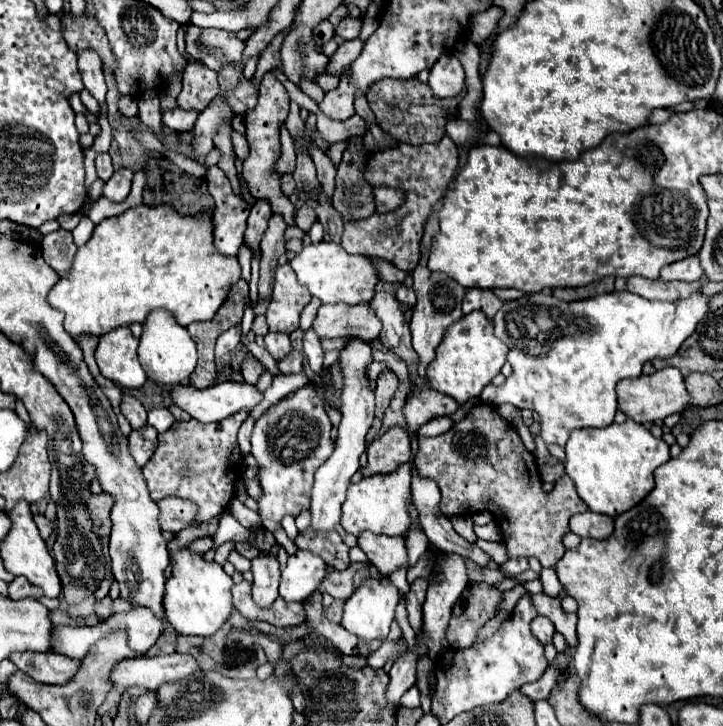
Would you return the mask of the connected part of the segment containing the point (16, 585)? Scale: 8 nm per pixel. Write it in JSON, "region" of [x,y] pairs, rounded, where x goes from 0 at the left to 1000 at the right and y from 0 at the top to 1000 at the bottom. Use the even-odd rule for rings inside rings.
{"region":[[[21,795],[12,803],[12,822],[15,825],[37,825],[37,822],[54,825],[57,820],[59,820],[59,814],[54,814],[51,809],[46,809],[35,795]]]}

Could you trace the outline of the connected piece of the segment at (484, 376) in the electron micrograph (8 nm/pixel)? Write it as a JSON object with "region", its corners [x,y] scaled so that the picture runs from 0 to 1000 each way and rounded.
{"region":[[[654,428],[638,442],[627,445],[615,459],[615,467],[604,478],[602,497],[591,506],[593,530],[640,558],[649,550],[663,547],[665,539],[682,525],[682,519],[693,511],[698,500],[698,489],[701,478],[685,464],[682,445],[671,434],[665,434],[665,428]]]}

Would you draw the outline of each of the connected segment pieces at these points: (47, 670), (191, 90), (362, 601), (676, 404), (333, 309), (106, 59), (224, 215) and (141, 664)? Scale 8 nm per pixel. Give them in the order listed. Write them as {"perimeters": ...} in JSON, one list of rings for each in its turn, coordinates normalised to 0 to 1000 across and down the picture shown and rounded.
{"perimeters":[[[[32,897],[32,899],[18,899],[12,902],[12,908],[29,921],[35,924],[43,935],[54,938],[54,941],[65,941],[65,944],[90,944],[95,941],[109,919],[112,919],[112,908],[95,908],[84,899],[46,899],[46,897]]],[[[261,87],[253,101],[253,123],[245,134],[250,150],[281,153],[303,128],[300,101],[281,87]]],[[[508,798],[497,811],[488,814],[488,820],[480,825],[477,839],[474,839],[474,853],[472,861],[494,875],[499,883],[519,883],[519,880],[535,880],[538,864],[546,853],[546,836],[552,831],[552,814],[535,800],[521,800],[521,798]]],[[[920,506],[914,511],[906,511],[903,517],[889,517],[881,522],[862,522],[853,530],[853,547],[856,547],[856,563],[881,583],[920,577],[923,572],[942,569],[947,561],[953,561],[953,539],[936,506]]],[[[463,417],[441,423],[430,453],[438,459],[441,467],[488,461],[502,470],[516,470],[524,464],[527,442],[519,437],[516,426],[508,417],[488,423],[477,417]]],[[[84,18],[82,23],[84,23],[84,37],[87,37],[87,51],[90,51],[95,67],[104,73],[129,67],[140,79],[142,92],[154,103],[159,103],[159,81],[156,81],[151,56],[145,54],[142,37],[126,21],[115,21],[112,26],[104,26],[101,21]]],[[[295,227],[289,230],[286,241],[289,266],[297,274],[297,293],[295,293],[295,337],[306,351],[328,351],[331,337],[336,335],[336,321],[342,313],[344,282],[336,280],[317,255],[311,238]]],[[[261,899],[170,908],[167,913],[162,913],[162,919],[156,919],[151,930],[151,941],[159,949],[170,949],[170,952],[181,946],[217,952],[225,941],[250,938],[275,921],[278,921],[275,910]]]]}

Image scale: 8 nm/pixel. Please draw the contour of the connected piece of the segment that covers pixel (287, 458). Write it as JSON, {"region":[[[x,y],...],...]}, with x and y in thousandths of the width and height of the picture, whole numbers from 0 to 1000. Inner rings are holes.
{"region":[[[433,530],[400,541],[355,577],[347,599],[347,627],[358,640],[361,685],[355,690],[355,707],[361,715],[389,720],[394,709],[411,712],[416,704],[427,701],[433,654],[463,616],[458,588],[447,550],[436,541]]]}

